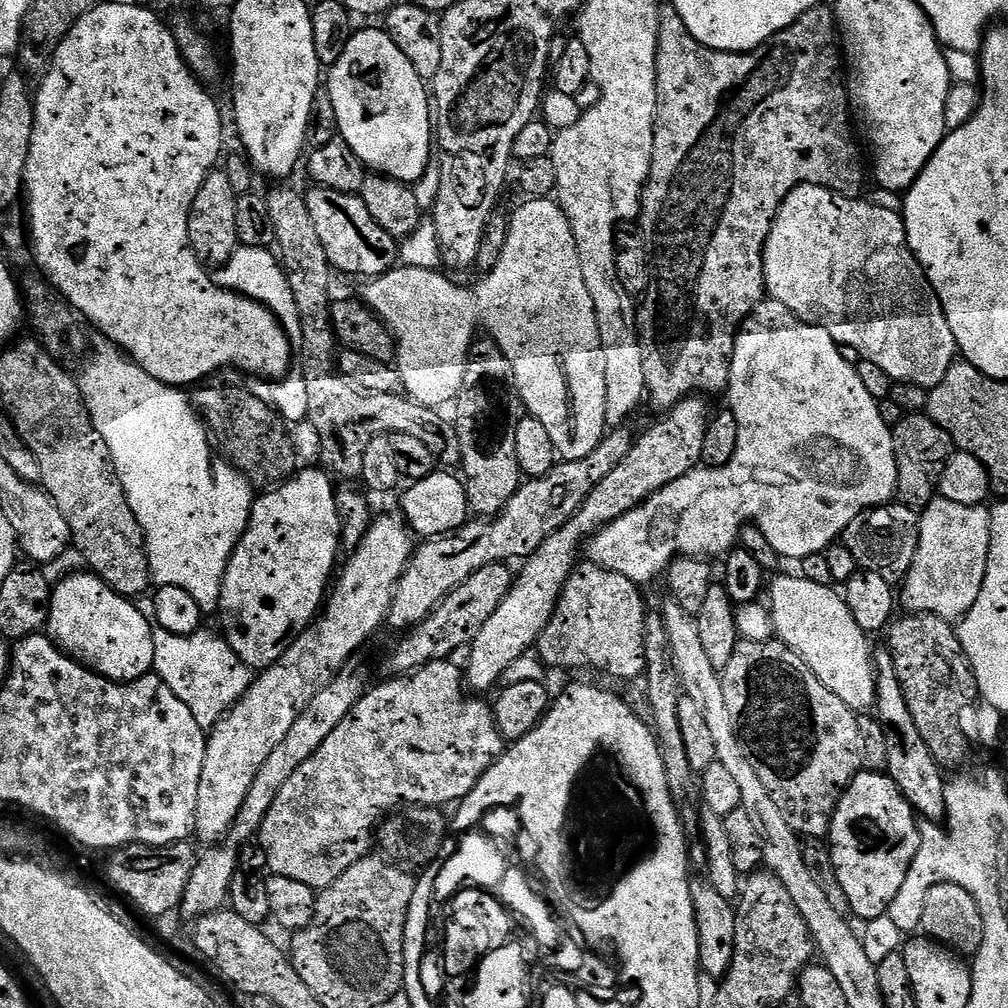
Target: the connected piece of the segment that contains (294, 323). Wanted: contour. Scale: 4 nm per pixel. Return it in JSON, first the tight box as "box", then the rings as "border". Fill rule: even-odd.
{"box":[214,246,302,342],"border":[[[241,246],[221,268],[215,269],[214,279],[222,288],[238,293],[259,304],[264,304],[280,320],[285,334],[293,342],[302,341],[302,322],[298,314],[298,302],[294,302],[292,287],[284,265],[272,248]]]}

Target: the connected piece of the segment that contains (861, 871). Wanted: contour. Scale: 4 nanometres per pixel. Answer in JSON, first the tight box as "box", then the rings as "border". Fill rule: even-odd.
{"box":[826,770,920,922],"border":[[[861,770],[838,802],[826,840],[830,845],[838,882],[842,882],[842,890],[846,890],[846,898],[850,898],[852,916],[860,919],[860,922],[886,916],[888,907],[892,905],[894,898],[898,898],[898,890],[902,890],[902,882],[906,882],[906,874],[920,849],[918,817],[900,787],[884,772]]]}

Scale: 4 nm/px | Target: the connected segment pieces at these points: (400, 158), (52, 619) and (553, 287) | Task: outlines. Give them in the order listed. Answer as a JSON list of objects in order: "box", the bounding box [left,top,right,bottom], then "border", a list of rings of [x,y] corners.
[{"box":[326,28,434,185],"border":[[[377,28],[353,31],[342,58],[338,58],[336,65],[327,73],[326,90],[330,94],[330,102],[334,102],[339,139],[345,140],[350,150],[358,154],[365,169],[415,185],[416,180],[423,178],[428,163],[434,160],[434,112],[430,107],[430,92],[414,66],[410,66],[406,54],[394,46],[387,31]]]},{"box":[46,576,154,682],"border":[[[68,576],[59,585],[52,589],[52,609],[48,615],[46,632],[49,637],[65,653],[71,654],[75,659],[83,662],[92,671],[105,676],[107,680],[127,682],[137,680],[149,675],[153,671],[154,638],[152,630],[153,621],[147,615],[143,616],[135,608],[133,601],[127,596],[120,596],[109,584],[105,584],[99,576]]]},{"box":[362,198,608,461],"border":[[[528,198],[523,202],[525,204],[516,213],[511,213],[508,237],[506,238],[506,250],[502,250],[502,258],[498,262],[498,266],[494,266],[492,272],[480,278],[484,280],[478,281],[473,288],[459,288],[450,277],[443,276],[443,274],[448,274],[440,270],[397,266],[386,274],[369,279],[365,283],[368,285],[364,288],[362,299],[373,312],[380,315],[381,320],[388,325],[389,330],[392,331],[393,336],[396,338],[397,350],[394,364],[404,383],[404,392],[411,399],[416,400],[422,406],[437,410],[443,409],[445,407],[443,404],[451,405],[455,401],[460,394],[460,387],[466,374],[466,363],[462,362],[462,358],[469,355],[474,343],[474,337],[477,335],[477,333],[475,334],[476,327],[481,324],[488,331],[485,333],[495,340],[497,346],[502,350],[502,354],[506,354],[506,358],[510,362],[514,382],[516,383],[516,392],[520,395],[523,411],[527,415],[538,418],[538,422],[542,422],[542,426],[546,426],[546,431],[550,434],[550,442],[554,442],[556,455],[561,461],[581,460],[590,455],[600,445],[600,441],[604,439],[608,428],[606,422],[606,354],[604,353],[604,340],[600,337],[600,331],[598,330],[598,318],[596,317],[594,301],[590,299],[590,290],[586,290],[586,278],[582,278],[582,262],[578,258],[578,246],[566,214],[560,209],[559,203],[552,198]]]}]

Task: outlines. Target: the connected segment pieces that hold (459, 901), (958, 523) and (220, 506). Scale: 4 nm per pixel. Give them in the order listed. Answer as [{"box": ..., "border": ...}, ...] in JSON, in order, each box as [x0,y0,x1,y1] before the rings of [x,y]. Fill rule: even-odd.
[{"box":[442,886,513,977],"border":[[[465,886],[447,903],[444,940],[442,943],[442,969],[445,977],[464,976],[473,971],[484,956],[513,939],[513,913],[491,891],[475,886]]]},{"box":[898,498,992,622],"border":[[[943,498],[931,500],[919,513],[920,538],[914,566],[902,581],[898,600],[908,614],[934,614],[949,622],[959,622],[978,602],[988,569],[992,514],[984,506],[961,506]]]},{"box":[78,346,254,613],"border":[[[104,346],[104,349],[97,356],[91,356],[87,357],[89,360],[88,365],[84,368],[84,373],[79,373],[78,376],[80,392],[84,396],[86,410],[90,410],[90,418],[94,422],[98,434],[102,434],[102,438],[106,438],[106,446],[110,446],[112,461],[116,467],[118,478],[122,482],[122,490],[130,502],[130,510],[134,510],[134,518],[138,518],[138,526],[142,526],[144,531],[144,541],[148,551],[152,579],[160,586],[179,586],[181,590],[186,590],[186,594],[190,594],[190,598],[194,598],[194,602],[198,602],[201,613],[215,613],[220,606],[222,582],[226,574],[228,559],[232,557],[232,551],[236,548],[236,543],[240,541],[242,534],[248,529],[248,519],[252,513],[254,503],[254,489],[249,484],[248,479],[233,465],[231,468],[226,461],[215,460],[212,457],[212,444],[208,441],[208,436],[210,437],[209,429],[206,427],[200,413],[196,411],[190,396],[184,393],[187,391],[171,384],[163,384],[150,374],[146,374],[146,370],[142,370],[142,366],[135,364],[133,360],[115,346]]]}]

